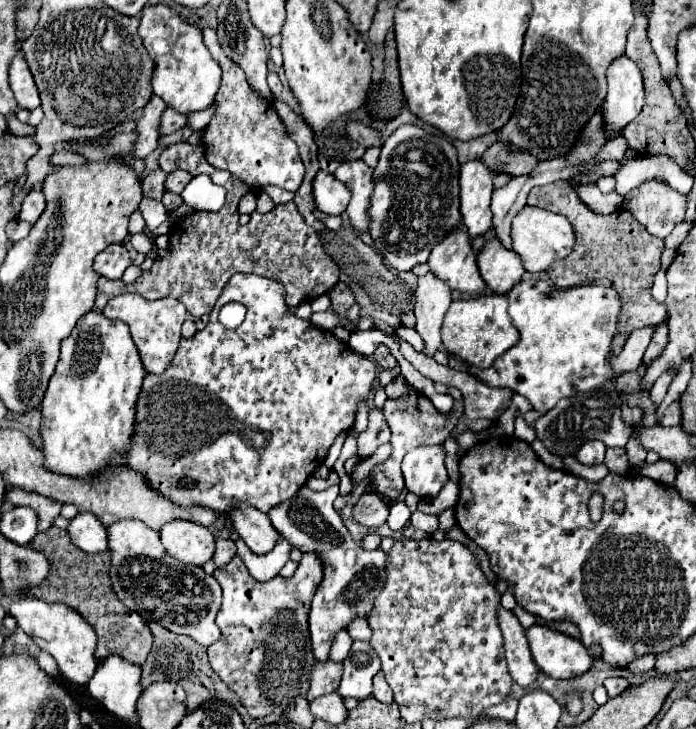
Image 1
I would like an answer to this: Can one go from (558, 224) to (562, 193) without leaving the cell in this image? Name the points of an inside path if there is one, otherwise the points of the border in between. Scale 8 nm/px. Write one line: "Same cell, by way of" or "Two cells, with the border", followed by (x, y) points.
Two cells, with the border (527, 205), (564, 215), (568, 222), (572, 224), (574, 234), (576, 234), (576, 241), (572, 252), (566, 258), (555, 261), (546, 271)

